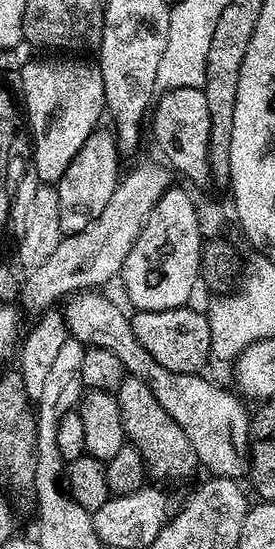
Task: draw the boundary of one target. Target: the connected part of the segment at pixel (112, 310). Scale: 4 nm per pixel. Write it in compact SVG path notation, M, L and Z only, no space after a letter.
M102 290L76 291L66 300L67 308L61 311L70 338L87 347L109 349L121 360L124 372L130 378L145 381L149 389L153 389L153 397L157 397L161 409L185 429L185 437L189 437L189 445L193 445L196 460L212 476L220 479L242 480L249 471L249 448L251 446L251 416L247 411L248 404L238 394L226 391L215 383L203 379L202 374L173 373L157 361L153 361L149 349L137 341L137 333L133 333L128 312L123 312Z

